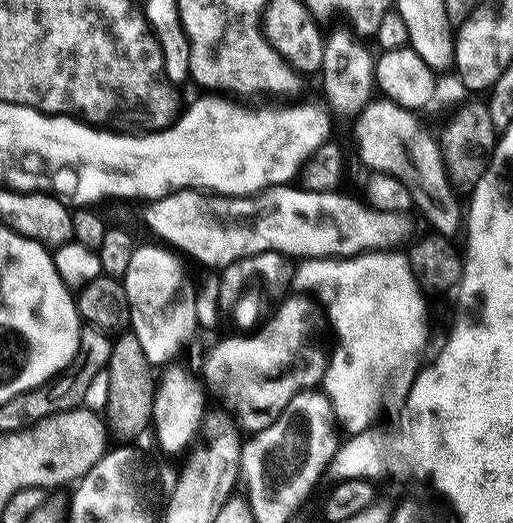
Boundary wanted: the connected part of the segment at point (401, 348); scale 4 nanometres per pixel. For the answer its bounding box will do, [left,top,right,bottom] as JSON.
[295,251,427,434]

